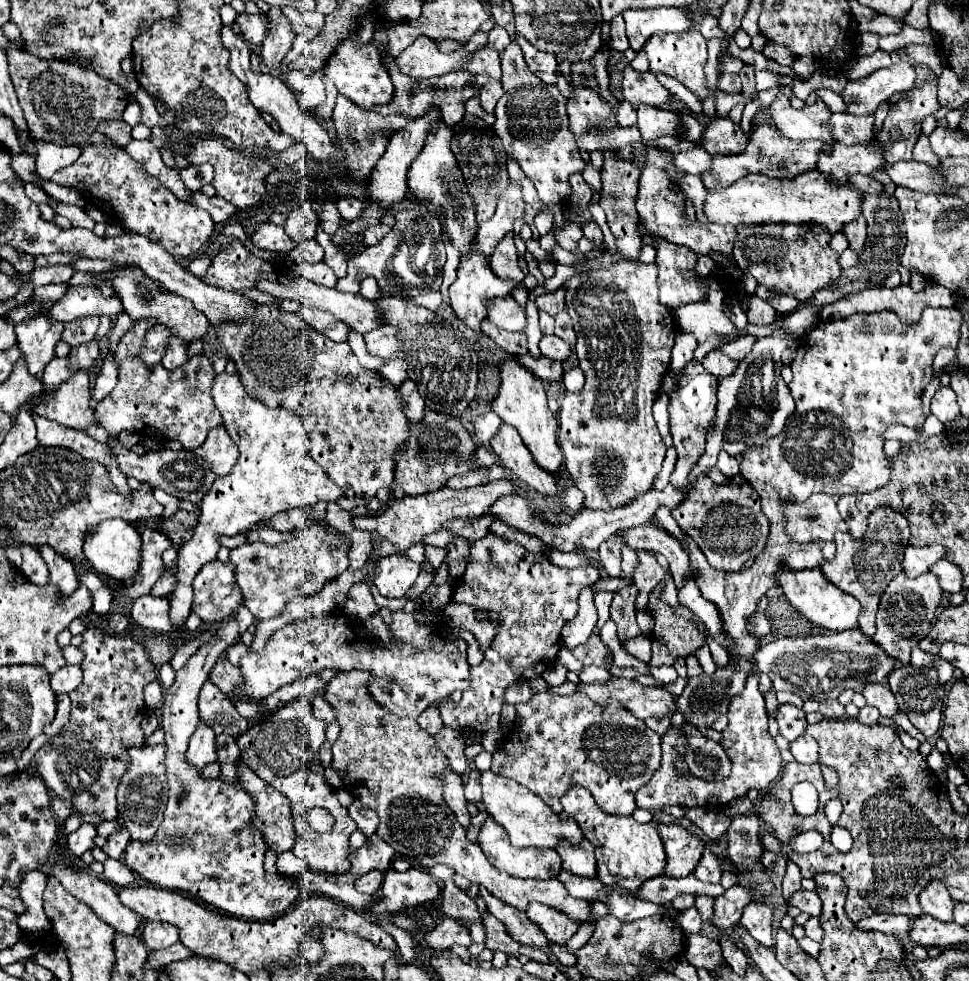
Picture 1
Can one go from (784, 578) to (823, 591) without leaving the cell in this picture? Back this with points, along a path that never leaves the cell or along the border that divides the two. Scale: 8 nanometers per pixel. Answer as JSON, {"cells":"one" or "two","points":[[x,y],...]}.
{"cells":"one","points":[[800,598]]}

